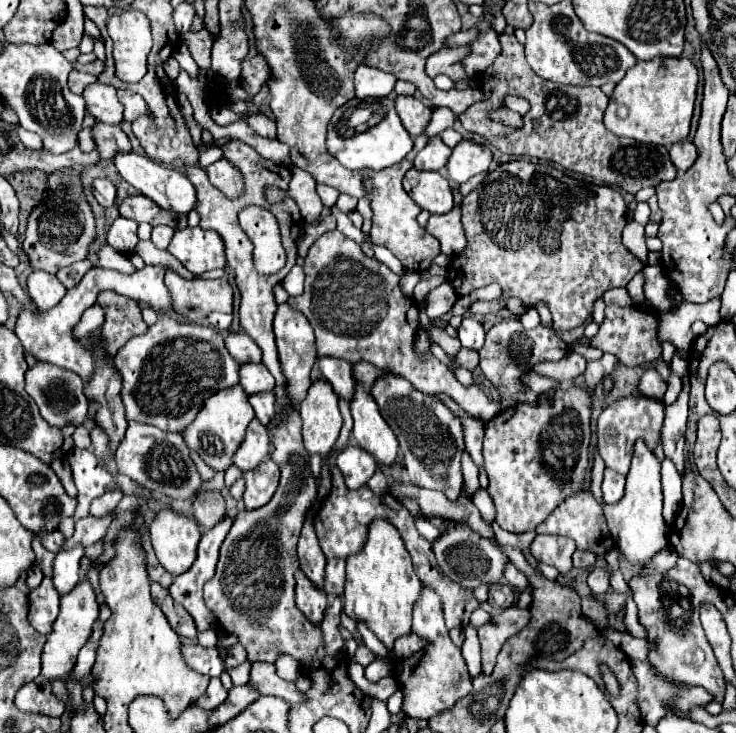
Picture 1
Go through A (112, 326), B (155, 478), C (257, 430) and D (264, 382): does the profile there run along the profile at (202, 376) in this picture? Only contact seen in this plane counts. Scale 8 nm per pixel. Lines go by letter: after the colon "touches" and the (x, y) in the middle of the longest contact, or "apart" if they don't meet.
A: touches (129, 340)
B: touches (153, 425)
C: apart
D: touches (238, 373)

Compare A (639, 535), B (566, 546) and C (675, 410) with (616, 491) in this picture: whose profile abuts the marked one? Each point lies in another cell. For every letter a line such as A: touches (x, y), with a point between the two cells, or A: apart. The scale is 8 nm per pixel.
A: touches (601, 490)
B: apart
C: apart

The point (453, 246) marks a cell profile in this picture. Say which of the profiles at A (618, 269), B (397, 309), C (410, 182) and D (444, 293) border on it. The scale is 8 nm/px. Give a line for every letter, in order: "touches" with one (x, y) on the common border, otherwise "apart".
A: touches (464, 234)
B: apart
C: touches (441, 213)
D: apart

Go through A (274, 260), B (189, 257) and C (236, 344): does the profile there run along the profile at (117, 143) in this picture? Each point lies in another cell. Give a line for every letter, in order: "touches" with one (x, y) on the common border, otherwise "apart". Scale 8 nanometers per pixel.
A: apart
B: apart
C: apart

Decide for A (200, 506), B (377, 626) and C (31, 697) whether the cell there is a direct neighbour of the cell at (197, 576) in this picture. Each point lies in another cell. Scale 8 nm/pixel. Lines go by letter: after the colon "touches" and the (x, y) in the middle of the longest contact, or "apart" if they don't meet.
A: touches (216, 524)
B: apart
C: apart

